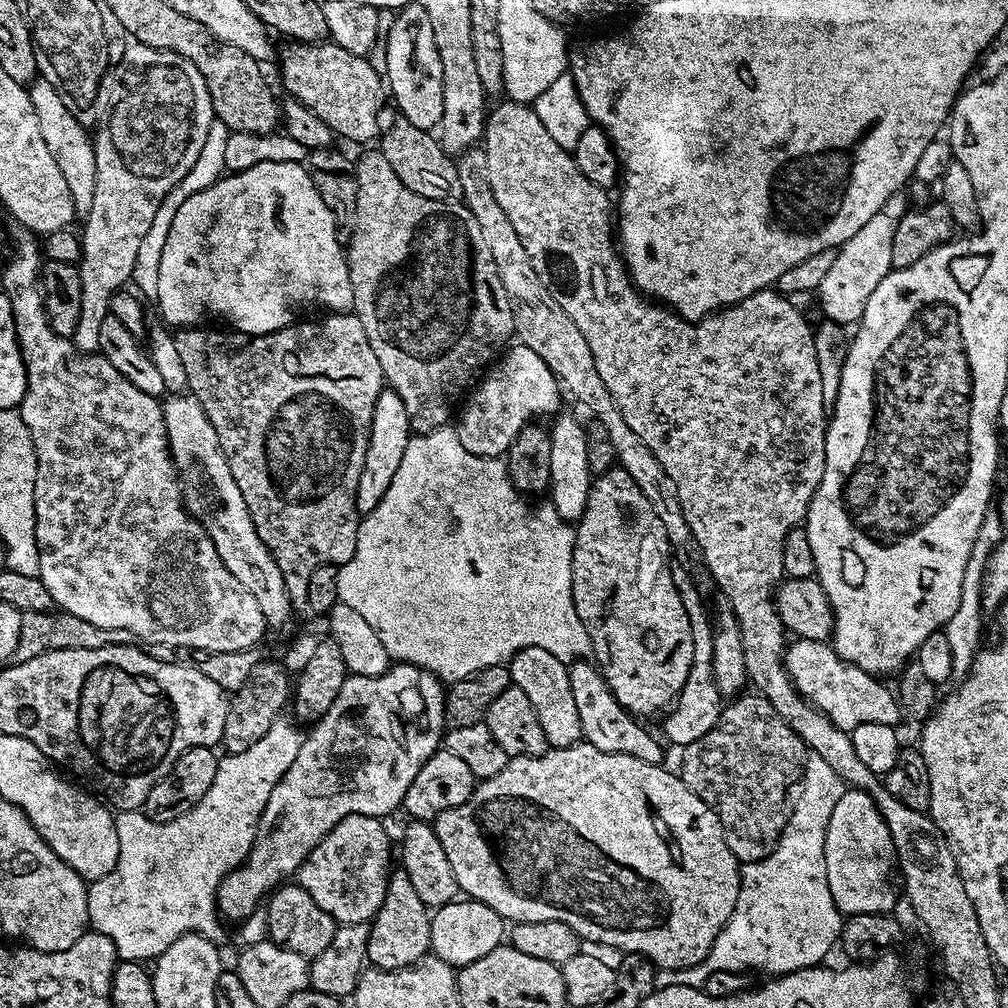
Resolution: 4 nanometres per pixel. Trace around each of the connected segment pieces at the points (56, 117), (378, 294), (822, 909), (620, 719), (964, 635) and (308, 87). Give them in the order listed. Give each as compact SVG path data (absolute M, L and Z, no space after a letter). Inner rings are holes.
M43 78L33 80L28 93L34 102L34 114L38 114L38 126L42 129L42 138L46 138L46 146L50 146L50 154L54 154L54 162L58 162L58 170L62 170L62 178L66 178L66 186L70 186L73 206L77 213L87 214L94 203L96 185L96 149L93 141L89 133L87 136L83 126L76 121L77 113L70 107L69 101L50 81Z
M379 150L362 153L360 160L358 158L355 161L355 170L357 178L357 192L354 201L356 225L352 228L352 237L346 240L346 259L352 287L352 308L366 330L366 338L370 342L374 354L380 357L380 365L384 371L387 387L398 394L406 408L412 432L416 434L432 432L449 423L448 415L452 412L452 403L459 398L460 387L471 378L473 372L478 371L483 364L491 365L505 351L506 345L509 343L507 340L513 339L514 318L510 310L510 302L506 298L506 290L502 290L502 278L498 278L498 266L494 266L494 254L490 250L482 226L478 226L474 214L463 203L431 200L414 194L414 190L410 190L404 185L398 178L398 174L394 174L394 170L390 170L390 162L386 162L386 158Z
M809 755L804 767L804 781L800 787L800 797L794 806L794 814L790 814L790 822L784 827L780 841L765 860L753 864L745 864L740 870L740 889L738 902L718 938L714 938L714 946L710 946L710 954L689 968L670 968L658 970L655 974L656 988L666 986L690 986L703 989L706 978L718 970L747 973L747 968L757 968L764 974L783 974L797 972L803 968L814 968L825 963L824 955L833 947L837 947L840 939L842 914L830 894L830 886L826 882L826 826L830 826L830 814L834 814L834 805L846 790L845 782L834 774L825 759Z
M580 658L568 664L570 674L570 691L574 694L574 703L578 705L578 718L582 718L583 739L598 750L606 750L614 754L630 754L634 758L642 758L642 762L660 764L664 752L660 749L661 741L651 736L643 728L641 721L621 706L608 689L604 675L595 663Z
M989 510L980 519L978 534L972 537L972 549L970 558L964 562L964 573L962 574L962 598L956 600L954 614L948 616L948 620L942 625L942 631L946 634L946 642L950 642L950 662L952 663L952 675L956 678L963 678L968 675L970 666L974 662L976 653L982 646L980 631L984 628L985 610L981 606L982 586L984 585L984 571L988 560L994 554L994 550L1006 538L1006 530L1000 521L1000 513L996 510Z
M331 42L304 44L292 46L285 54L280 76L289 92L287 95L318 114L333 134L364 144L381 135L380 111L384 108L384 96L386 100L385 81L370 61L368 56L350 54L350 50L342 50L342 46Z

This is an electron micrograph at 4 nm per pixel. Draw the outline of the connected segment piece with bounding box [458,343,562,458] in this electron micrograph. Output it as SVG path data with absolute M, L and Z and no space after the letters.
M517 343L515 347L509 347L503 353L502 359L491 369L493 372L477 386L460 416L460 441L472 456L496 458L507 453L525 424L533 418L540 418L536 416L544 411L555 413L560 408L562 388L546 362L542 362L542 358L525 344Z

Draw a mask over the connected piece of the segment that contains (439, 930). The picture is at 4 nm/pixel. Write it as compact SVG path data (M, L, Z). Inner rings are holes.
M462 898L439 906L431 917L431 953L435 959L446 962L456 970L499 948L506 936L506 922L498 912L471 898Z

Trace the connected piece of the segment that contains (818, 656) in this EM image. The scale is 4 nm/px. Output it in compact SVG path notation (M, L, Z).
M793 639L784 654L784 668L797 692L843 732L850 734L866 722L896 726L902 719L901 706L893 689L855 664L845 664L831 643Z

